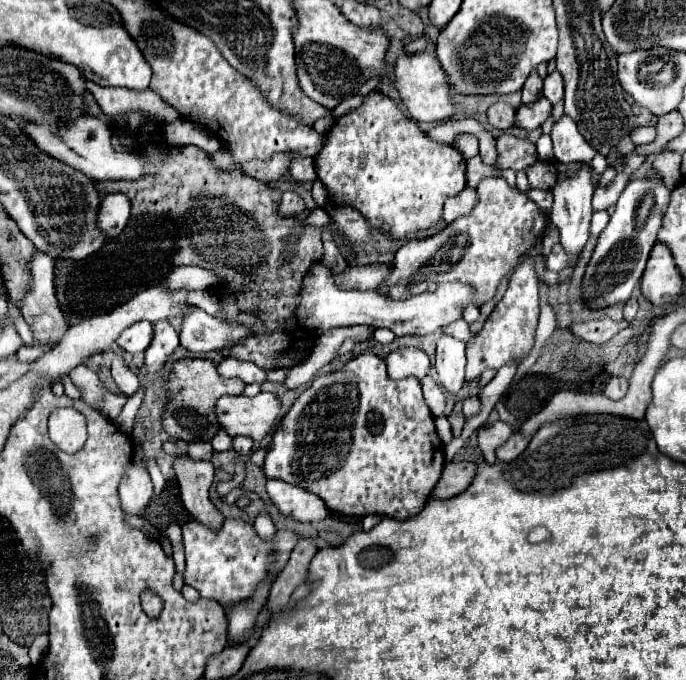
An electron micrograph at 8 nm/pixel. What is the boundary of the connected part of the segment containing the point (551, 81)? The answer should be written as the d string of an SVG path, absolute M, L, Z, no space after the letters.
M554 70L554 72L550 72L550 74L546 76L542 94L544 94L552 104L556 104L556 102L562 100L562 96L564 96L564 78L562 78L562 74L560 74L558 70Z

